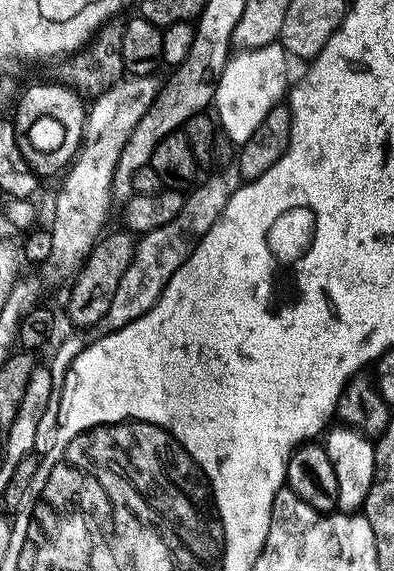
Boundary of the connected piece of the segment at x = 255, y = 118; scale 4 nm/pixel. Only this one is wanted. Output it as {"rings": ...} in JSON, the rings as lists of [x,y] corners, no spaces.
{"rings":[[[278,42],[240,51],[228,59],[219,85],[215,87],[213,112],[218,127],[227,131],[232,145],[249,142],[249,138],[253,138],[253,130],[261,126],[265,114],[269,114],[269,110],[273,110],[273,106],[280,104],[288,95],[287,60],[289,61],[289,53]]]}

